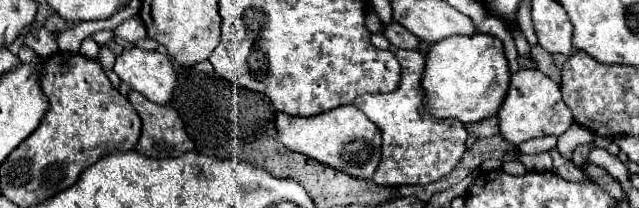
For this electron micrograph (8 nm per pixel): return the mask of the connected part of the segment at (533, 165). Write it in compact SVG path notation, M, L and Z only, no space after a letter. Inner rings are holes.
M517 151L517 155L519 155L521 163L523 163L529 171L547 171L547 169L551 169L551 163L553 163L553 159L551 159L549 153L539 153L539 155L521 155L521 153Z

